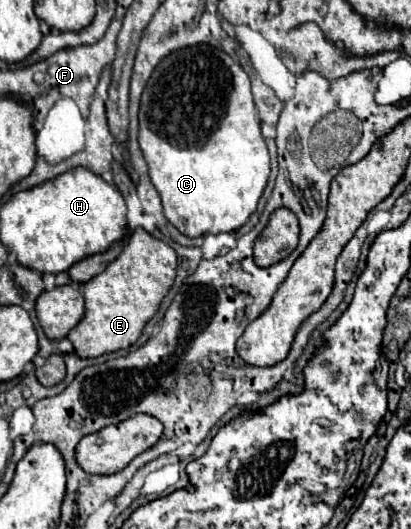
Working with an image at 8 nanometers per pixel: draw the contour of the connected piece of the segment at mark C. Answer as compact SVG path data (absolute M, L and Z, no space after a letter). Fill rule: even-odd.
M211 46L185 48L155 68L141 96L139 146L149 164L151 182L163 200L165 218L189 238L239 230L257 210L271 172L249 76L227 52Z

